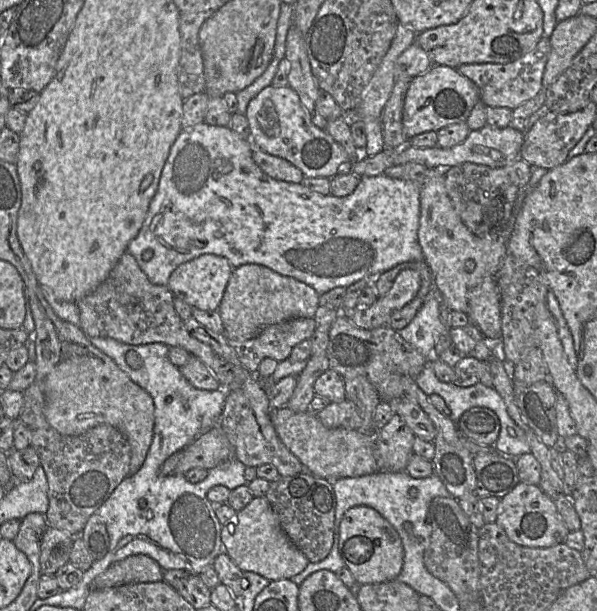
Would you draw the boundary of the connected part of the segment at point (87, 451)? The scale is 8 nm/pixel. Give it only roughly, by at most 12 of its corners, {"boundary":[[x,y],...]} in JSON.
{"boundary":[[34,381],[19,420],[46,475],[48,526],[80,536],[128,476],[108,424],[76,436],[47,422]]}

